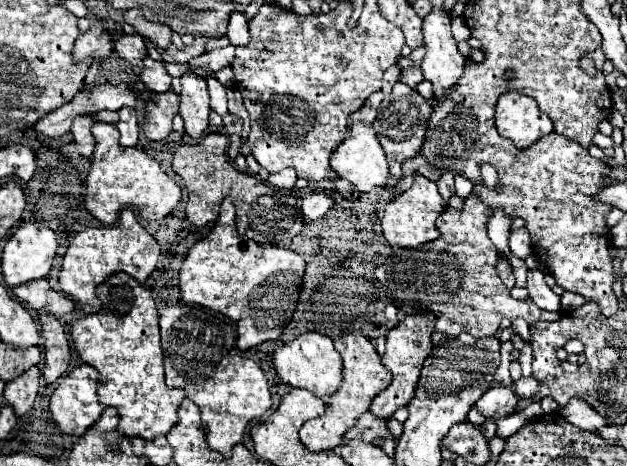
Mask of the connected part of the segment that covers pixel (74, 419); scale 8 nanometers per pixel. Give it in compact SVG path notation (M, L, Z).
M81 365L81 367L75 367L69 375L65 375L59 387L53 391L49 411L51 411L53 421L59 425L63 433L81 437L101 417L103 405L97 401L97 381L99 381L97 371L89 365Z

